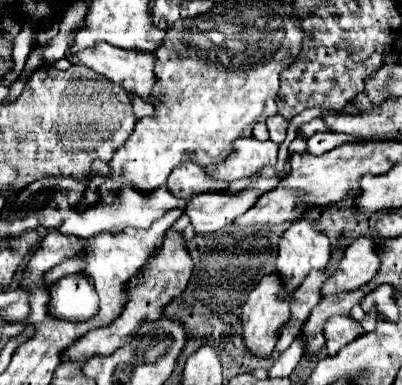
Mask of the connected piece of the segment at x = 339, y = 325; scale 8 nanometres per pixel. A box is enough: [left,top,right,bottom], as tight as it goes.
[325,316,375,356]

